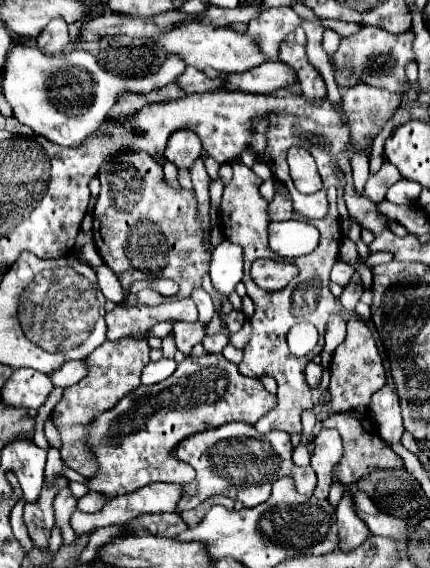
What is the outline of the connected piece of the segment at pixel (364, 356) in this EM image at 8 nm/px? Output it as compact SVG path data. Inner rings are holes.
M355 314L347 320L347 336L345 340L335 348L333 360L331 360L331 410L333 412L347 412L355 410L361 404L369 404L371 396L385 386L385 368L381 362L381 356L377 352L373 334L369 326Z

